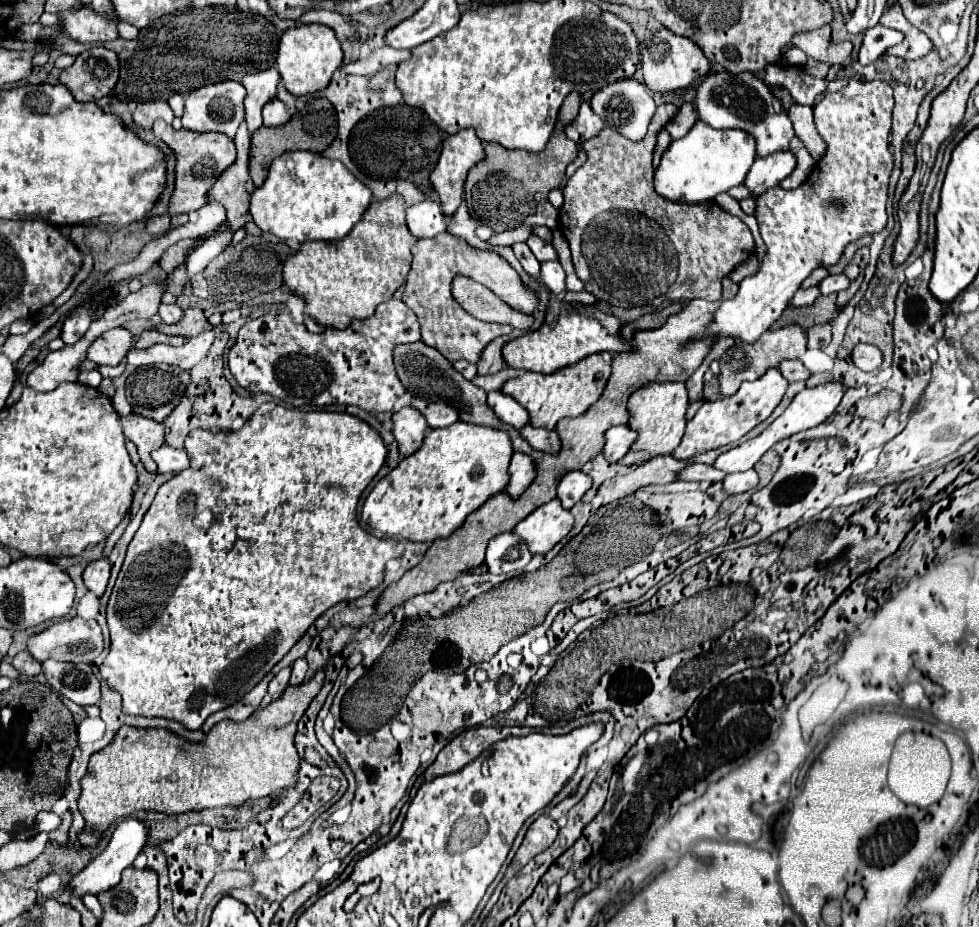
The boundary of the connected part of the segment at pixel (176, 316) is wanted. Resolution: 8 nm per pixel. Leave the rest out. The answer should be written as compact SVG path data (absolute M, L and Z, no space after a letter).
M160 305L160 309L158 309L158 315L162 317L162 321L164 323L168 323L168 325L172 325L172 323L176 323L176 321L180 321L182 317L184 317L184 311L178 307L178 305Z

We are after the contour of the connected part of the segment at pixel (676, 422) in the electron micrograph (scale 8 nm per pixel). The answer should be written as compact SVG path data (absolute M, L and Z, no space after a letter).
M652 383L644 385L644 389L636 389L628 399L628 407L632 409L632 421L628 421L630 429L638 433L638 439L632 443L632 449L644 449L652 457L672 453L674 447L680 445L686 429L686 407L688 407L688 387L686 383Z

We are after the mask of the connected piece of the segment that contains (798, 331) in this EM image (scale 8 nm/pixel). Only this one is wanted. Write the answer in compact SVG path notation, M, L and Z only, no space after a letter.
M788 325L778 331L768 331L760 335L754 343L736 343L720 357L720 395L734 395L742 381L760 377L766 369L778 367L782 359L796 359L806 351L808 335L800 325Z

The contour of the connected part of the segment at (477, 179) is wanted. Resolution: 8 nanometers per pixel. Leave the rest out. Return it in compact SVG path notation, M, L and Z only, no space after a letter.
M570 93L564 99L558 113L556 129L546 149L540 153L528 153L522 149L508 151L496 143L486 145L486 157L470 169L466 179L466 201L472 217L476 217L482 225L492 227L496 233L502 233L520 223L532 227L544 225L548 229L558 227L558 211L548 203L548 191L562 183L568 163L572 163L578 155L578 145L566 137L564 127L574 121L580 103L582 103L580 93Z

